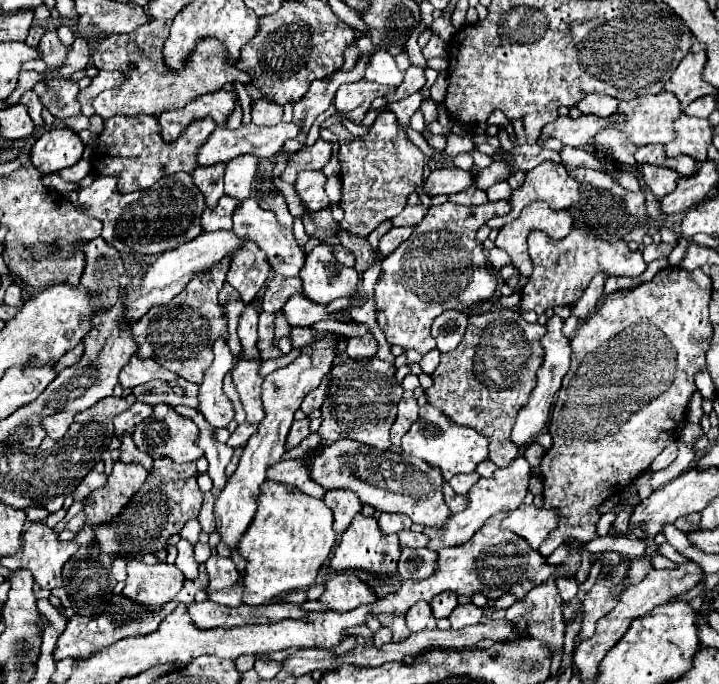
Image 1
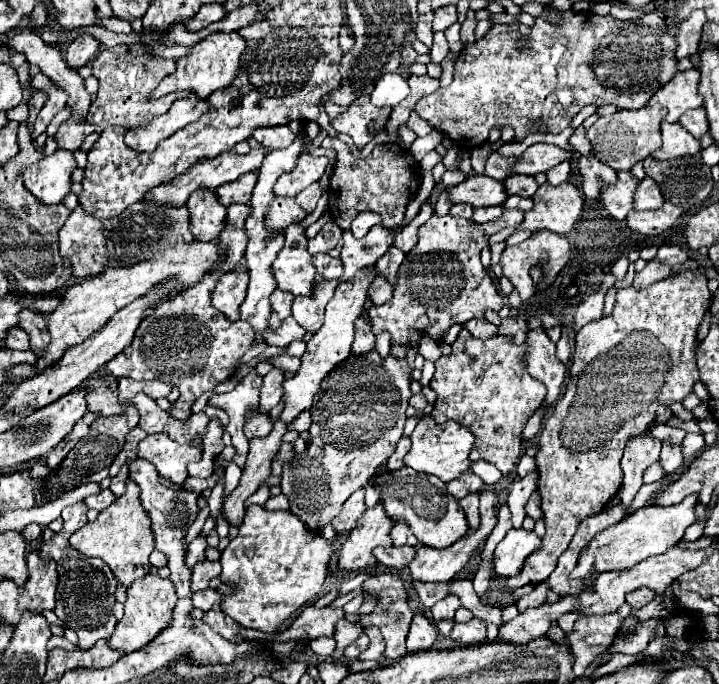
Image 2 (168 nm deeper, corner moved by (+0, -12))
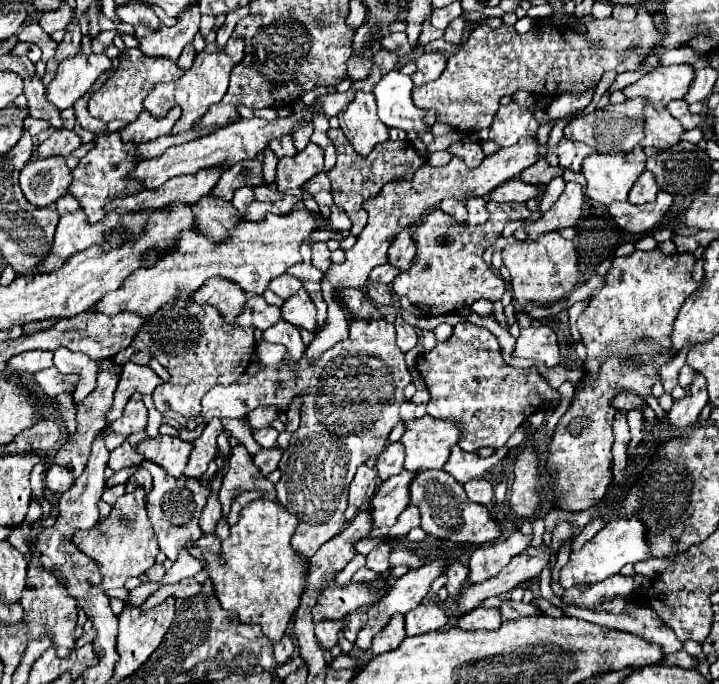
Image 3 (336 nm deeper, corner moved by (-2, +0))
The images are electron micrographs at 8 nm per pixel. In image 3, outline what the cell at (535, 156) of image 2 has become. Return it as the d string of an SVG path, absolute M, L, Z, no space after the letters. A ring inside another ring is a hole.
M521 138L515 146L511 148L501 148L497 154L493 156L485 156L485 160L481 162L481 166L477 168L467 168L465 162L457 156L453 156L453 160L447 166L435 168L435 166L419 166L419 170L413 172L413 176L407 178L399 178L389 182L381 194L377 198L369 198L365 200L363 208L369 214L369 222L363 228L363 232L357 236L357 242L351 250L345 252L345 262L341 264L331 264L329 272L323 278L323 298L329 306L329 316L327 316L327 326L317 330L315 340L307 346L305 354L309 358L315 358L319 354L323 354L325 350L329 350L333 344L341 342L347 338L349 334L349 324L345 320L345 312L341 308L341 302L333 298L333 290L339 294L341 288L363 288L367 284L369 272L387 262L387 250L391 246L391 240L395 240L395 236L407 228L419 222L419 218L427 212L437 208L439 202L443 202L445 198L455 198L455 200L467 200L471 196L487 196L489 192L493 192L499 184L503 184L505 180L517 178L527 166L535 164L539 160L537 154L537 142L535 138Z

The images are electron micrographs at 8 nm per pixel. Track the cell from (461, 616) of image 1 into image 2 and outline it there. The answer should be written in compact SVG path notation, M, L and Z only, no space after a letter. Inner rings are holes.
M471 618L465 624L455 624L451 630L451 640L461 646L479 644L485 640L485 636L487 636L487 628L481 618Z

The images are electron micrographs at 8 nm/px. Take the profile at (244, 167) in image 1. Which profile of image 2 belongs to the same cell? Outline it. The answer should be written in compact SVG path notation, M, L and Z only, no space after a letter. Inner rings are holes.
M249 172L249 174L243 174L241 178L233 180L233 184L223 184L215 192L217 192L217 196L219 196L223 206L247 204L249 196L251 196L251 192L255 188L255 182L257 182L257 174Z

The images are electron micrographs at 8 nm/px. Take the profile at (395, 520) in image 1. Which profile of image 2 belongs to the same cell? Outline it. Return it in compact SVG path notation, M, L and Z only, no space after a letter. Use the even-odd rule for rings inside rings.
M395 524L391 530L391 538L393 538L395 546L405 546L405 544L417 546L417 538L413 536L413 532L405 524Z

